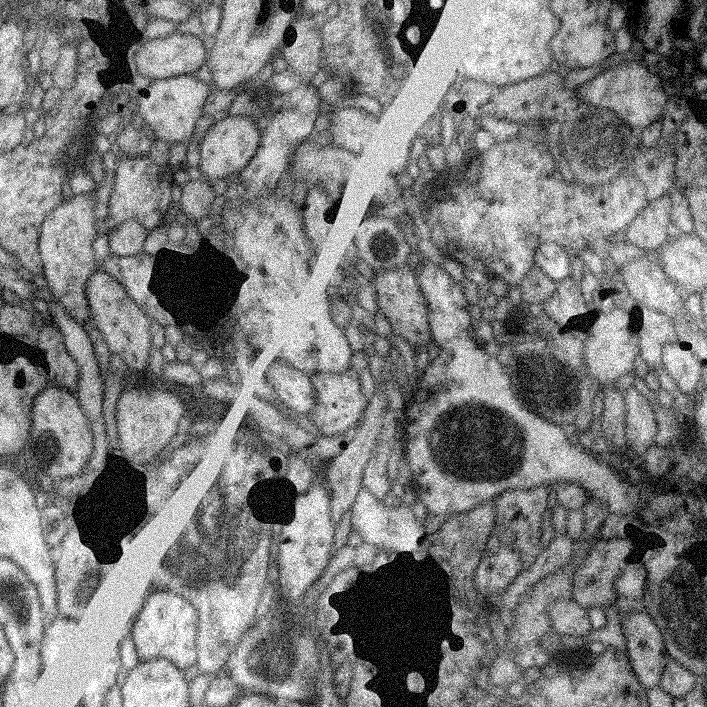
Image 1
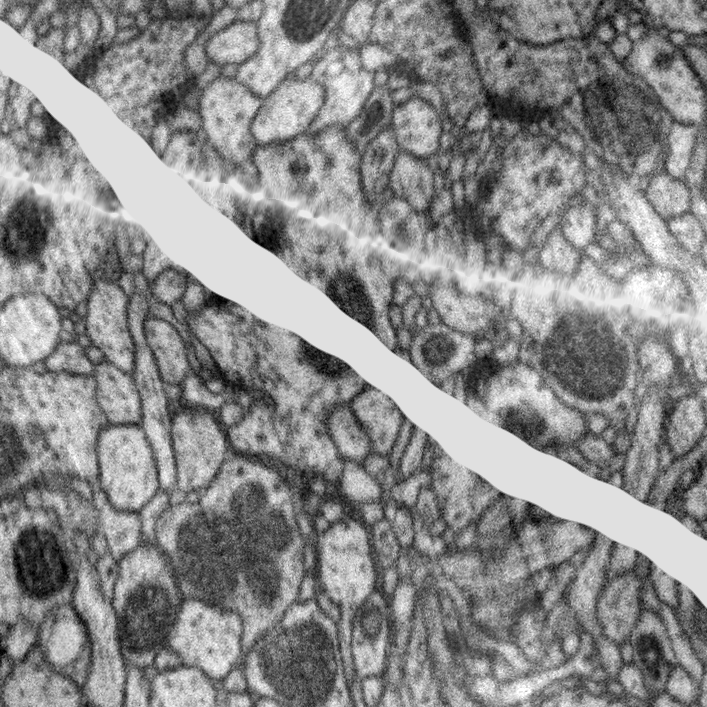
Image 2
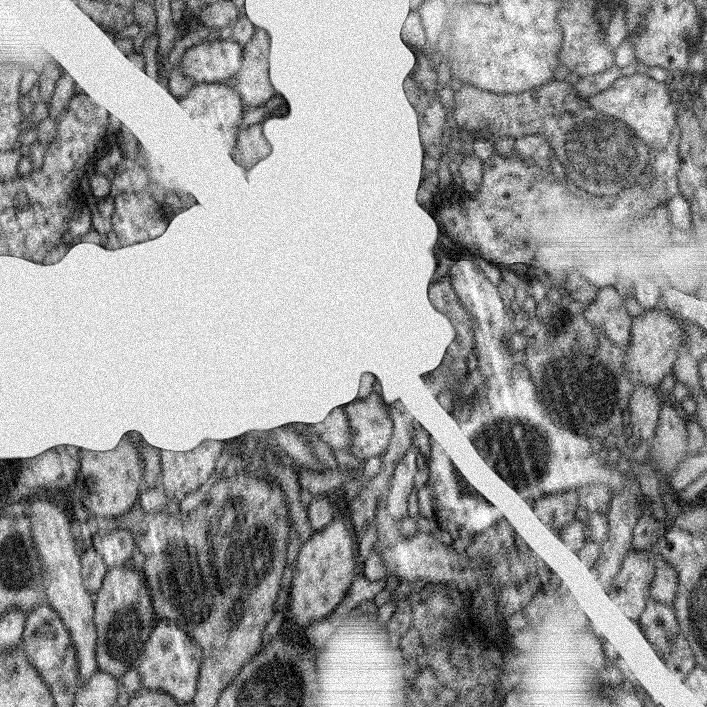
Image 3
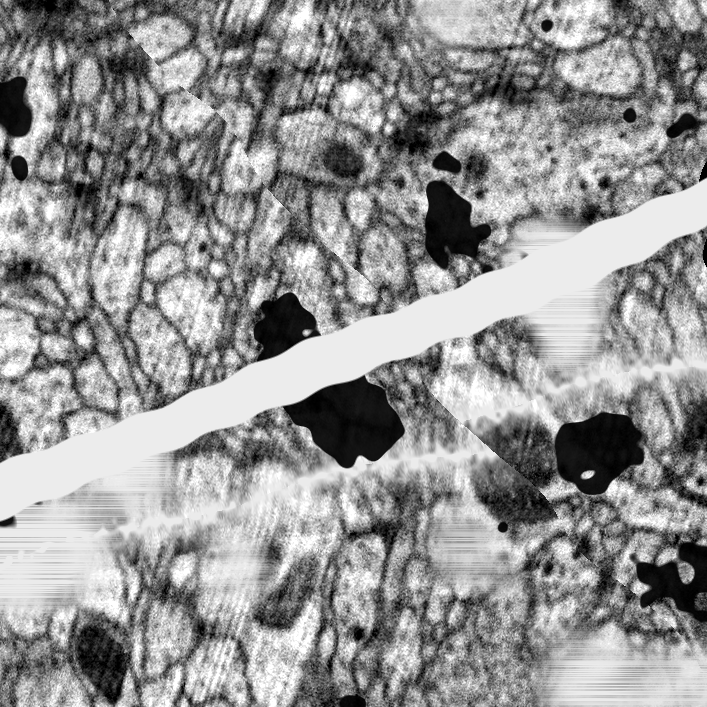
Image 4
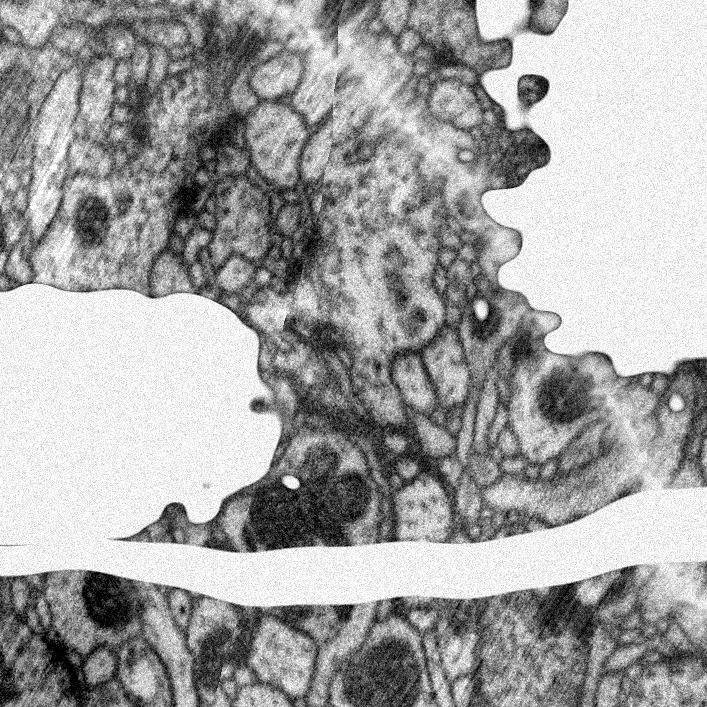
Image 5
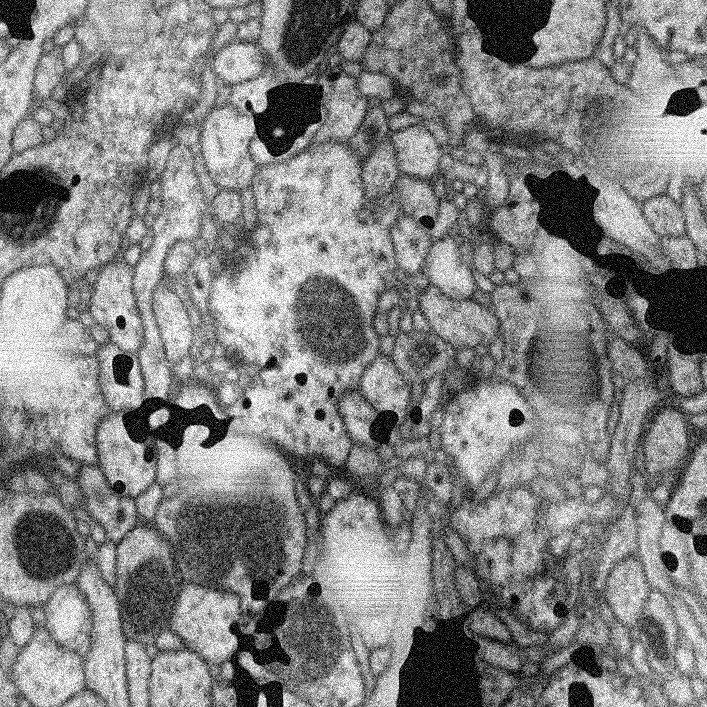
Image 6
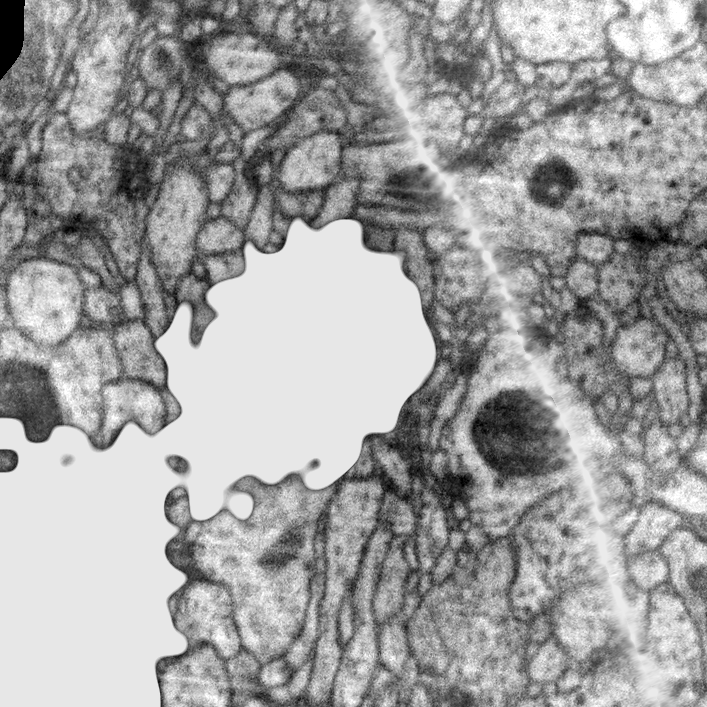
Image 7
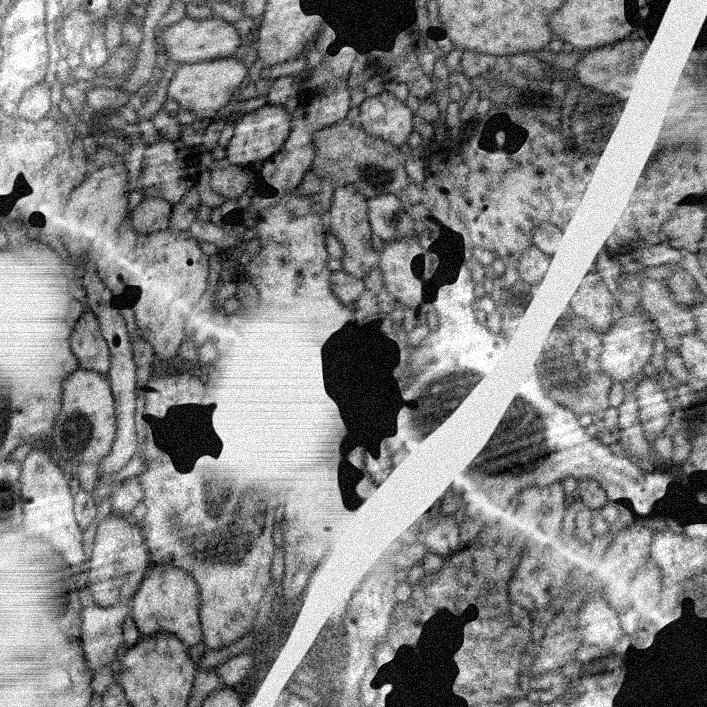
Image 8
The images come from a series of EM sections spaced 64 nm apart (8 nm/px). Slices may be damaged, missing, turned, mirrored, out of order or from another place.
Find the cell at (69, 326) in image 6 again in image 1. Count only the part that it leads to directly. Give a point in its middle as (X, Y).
(14, 321)

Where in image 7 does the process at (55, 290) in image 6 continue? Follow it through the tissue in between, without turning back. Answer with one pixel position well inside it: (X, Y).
(46, 299)

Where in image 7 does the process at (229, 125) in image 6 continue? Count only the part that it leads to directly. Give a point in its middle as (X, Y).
(253, 106)

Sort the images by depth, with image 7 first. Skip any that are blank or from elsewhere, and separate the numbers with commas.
7, 4, 8, 1, 3, 5, 2, 6

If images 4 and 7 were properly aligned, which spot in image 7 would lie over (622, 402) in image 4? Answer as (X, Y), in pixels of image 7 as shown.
(643, 375)

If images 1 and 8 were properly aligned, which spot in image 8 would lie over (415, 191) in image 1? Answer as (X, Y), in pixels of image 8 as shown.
(422, 163)

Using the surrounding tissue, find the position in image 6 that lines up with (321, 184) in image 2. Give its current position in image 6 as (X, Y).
(318, 205)

